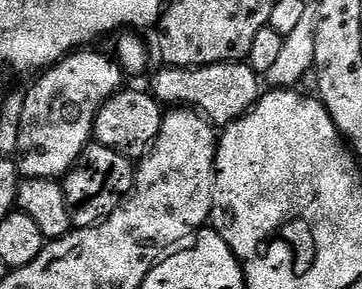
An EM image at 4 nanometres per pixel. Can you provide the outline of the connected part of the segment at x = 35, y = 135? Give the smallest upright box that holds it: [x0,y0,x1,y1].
[16,49,127,179]

